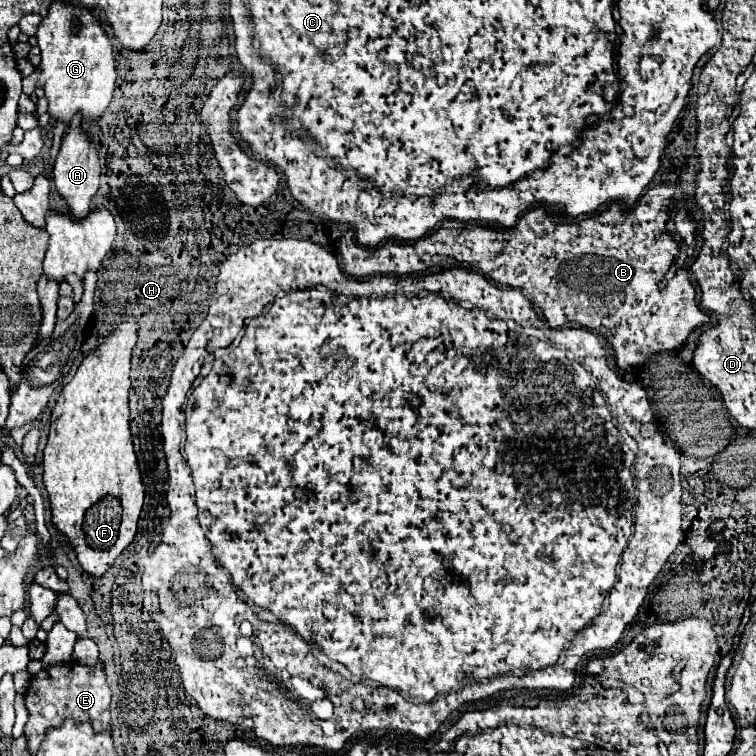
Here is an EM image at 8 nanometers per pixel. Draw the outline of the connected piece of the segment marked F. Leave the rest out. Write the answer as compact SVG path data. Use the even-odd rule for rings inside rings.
M125 319L97 349L87 355L77 369L75 377L63 387L53 411L51 431L43 451L43 483L51 501L53 525L69 537L71 547L77 553L77 561L85 573L101 577L123 549L133 541L137 533L139 513L143 509L143 481L137 469L137 457L129 431L129 405L127 395L131 387L131 351L137 343L137 325L133 319Z

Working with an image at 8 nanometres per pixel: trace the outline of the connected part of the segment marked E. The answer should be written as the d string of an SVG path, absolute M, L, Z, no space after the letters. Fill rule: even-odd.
M63 663L41 669L37 675L31 677L29 689L25 693L25 705L29 711L29 721L25 725L25 737L29 753L35 755L39 745L45 739L47 729L59 727L63 721L73 719L79 723L91 723L95 733L109 729L109 703L111 703L111 689L105 681L105 673L101 665L83 667L79 663Z

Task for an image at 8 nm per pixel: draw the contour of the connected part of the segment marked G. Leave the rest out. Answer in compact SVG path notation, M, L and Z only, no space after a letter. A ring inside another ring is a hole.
M63 1L53 3L49 15L39 25L37 41L41 49L41 63L29 77L23 79L23 91L31 95L35 93L35 87L41 87L49 101L49 115L55 121L69 123L77 113L81 113L85 121L101 119L115 91L117 69L111 41L91 11Z

